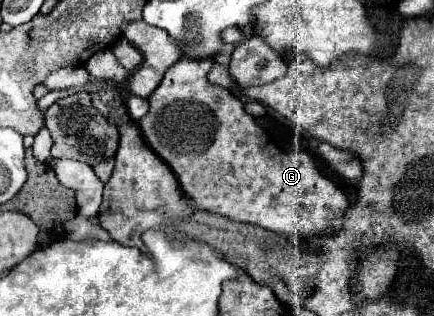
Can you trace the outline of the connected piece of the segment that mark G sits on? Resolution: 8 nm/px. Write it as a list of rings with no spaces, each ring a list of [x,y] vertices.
[[[182,56],[172,68],[168,68],[160,86],[152,92],[148,114],[138,120],[148,146],[172,168],[180,188],[188,198],[196,202],[198,210],[226,216],[236,222],[262,226],[270,232],[290,236],[314,236],[330,234],[342,226],[342,216],[348,208],[344,192],[326,176],[320,174],[316,162],[305,151],[286,152],[271,141],[256,120],[244,110],[244,102],[230,94],[226,88],[214,86],[208,80],[214,60],[194,60]]]

